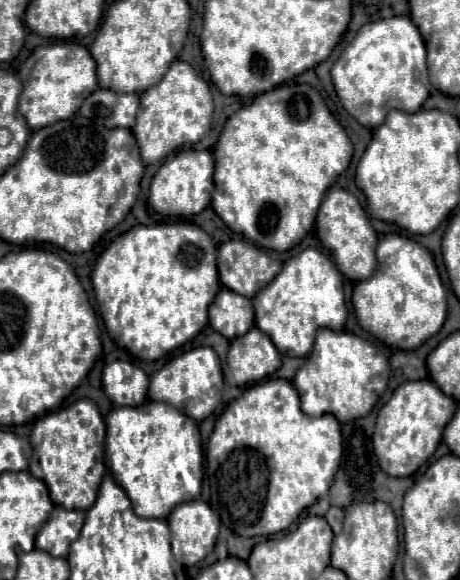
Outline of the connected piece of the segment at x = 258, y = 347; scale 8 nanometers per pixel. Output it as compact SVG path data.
M253 327L251 331L247 331L247 335L230 341L223 371L228 384L240 387L275 373L279 367L279 351L271 343L271 339L263 335L263 331Z

